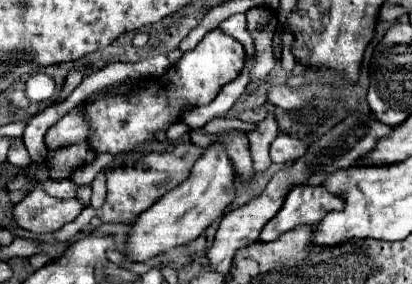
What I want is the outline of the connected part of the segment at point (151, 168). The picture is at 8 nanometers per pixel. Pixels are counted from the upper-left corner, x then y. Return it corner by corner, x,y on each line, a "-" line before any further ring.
179,144
173,152
151,152
145,158
141,158
139,162
135,162
133,166
117,166
117,168
109,168
107,170
107,200
103,204
101,210
93,210
91,206
82,210
81,214
72,222
65,224
60,230
54,234
54,239
58,242
68,242
74,237
84,226
90,223
93,216
97,216
103,222
131,222
135,220
145,208
149,208
155,200
159,200
165,192
169,192
173,186
181,184
195,160
201,156
201,148
193,146
193,144

